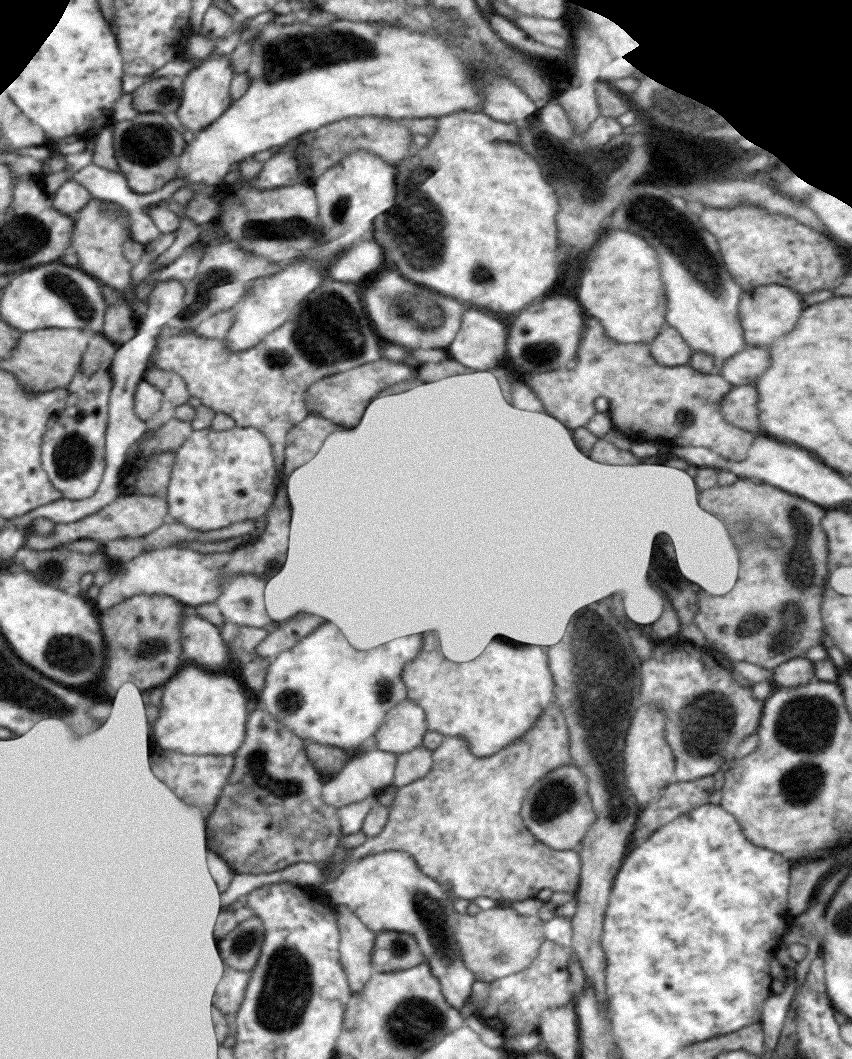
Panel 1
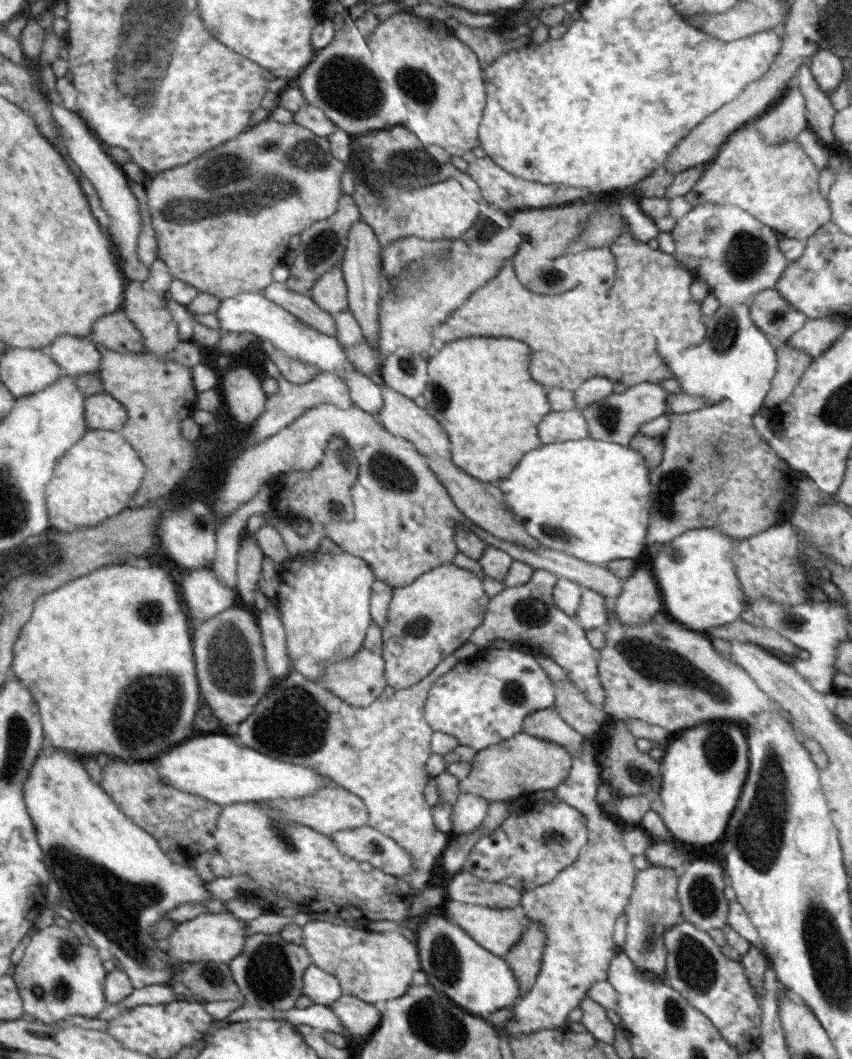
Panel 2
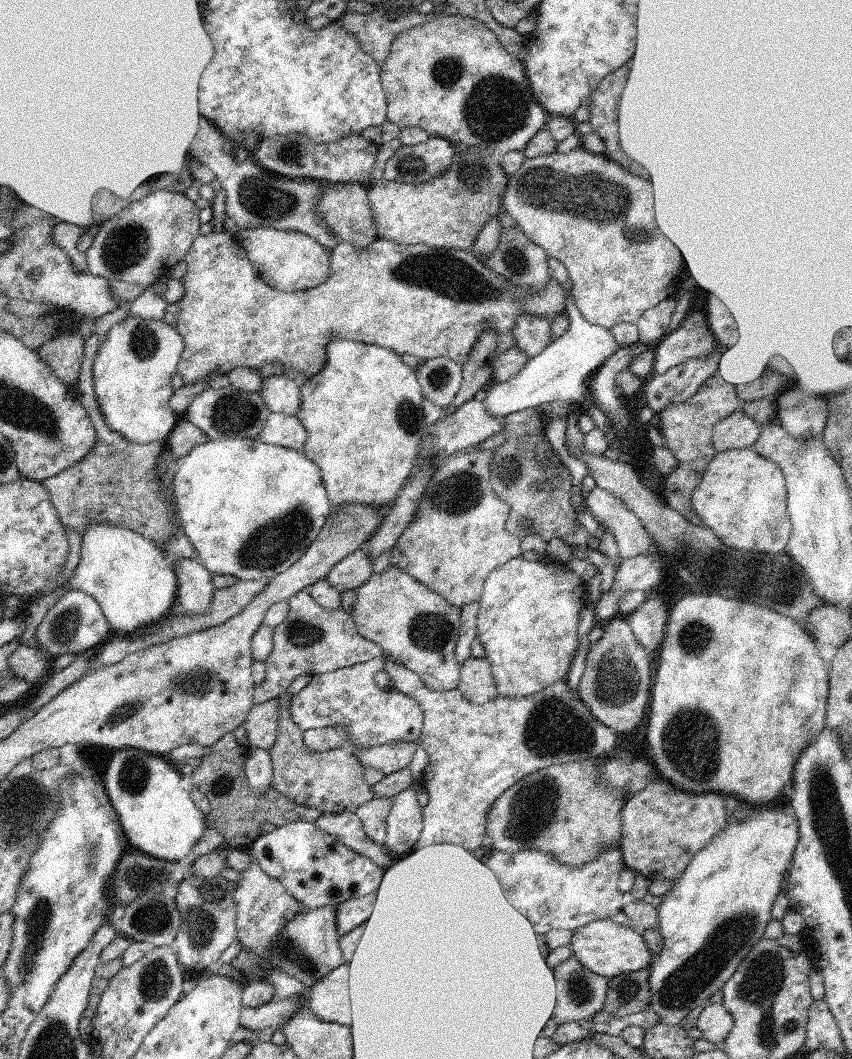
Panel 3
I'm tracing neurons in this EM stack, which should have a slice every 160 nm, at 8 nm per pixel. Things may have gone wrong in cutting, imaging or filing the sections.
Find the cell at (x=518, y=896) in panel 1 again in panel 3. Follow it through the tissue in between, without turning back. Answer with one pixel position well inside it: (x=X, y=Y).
(x=427, y=302)

